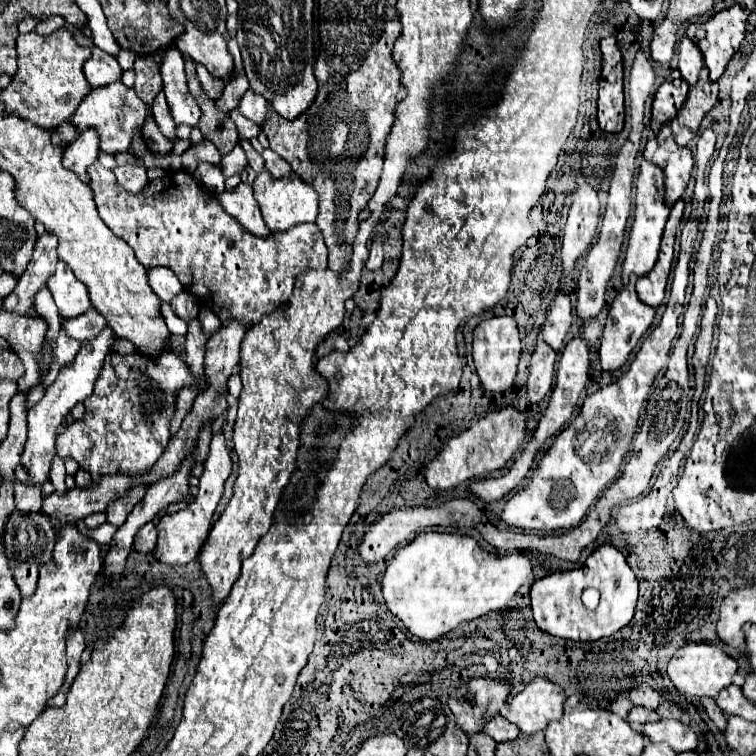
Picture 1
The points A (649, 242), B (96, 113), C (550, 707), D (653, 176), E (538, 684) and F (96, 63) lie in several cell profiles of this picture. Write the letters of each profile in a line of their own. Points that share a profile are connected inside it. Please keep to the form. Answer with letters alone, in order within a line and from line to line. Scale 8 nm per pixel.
A D
B
C E
F

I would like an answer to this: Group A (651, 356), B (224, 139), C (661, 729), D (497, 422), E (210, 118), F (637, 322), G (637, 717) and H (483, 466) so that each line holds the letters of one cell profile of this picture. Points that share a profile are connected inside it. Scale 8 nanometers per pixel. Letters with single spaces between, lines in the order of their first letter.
A
B E
C
D H
F
G

